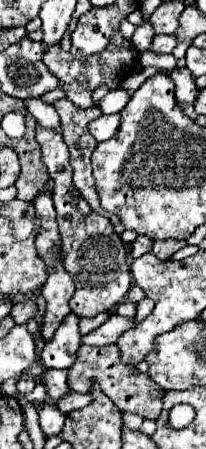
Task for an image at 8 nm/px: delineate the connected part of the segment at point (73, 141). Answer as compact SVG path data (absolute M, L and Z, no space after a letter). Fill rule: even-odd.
M66 98L54 102L54 108L56 108L58 116L60 116L60 128L62 128L62 134L64 134L64 142L66 142L66 146L68 146L68 150L70 150L70 164L72 164L72 170L74 170L74 188L76 188L76 190L80 192L80 196L82 196L82 198L92 206L94 212L98 212L98 214L110 218L112 224L118 224L118 222L120 222L118 216L106 212L106 210L100 206L98 194L96 194L96 190L94 190L92 168L90 168L90 156L92 156L94 148L98 146L98 142L96 142L94 136L88 132L88 124L90 124L92 120L96 120L96 118L102 116L100 108L98 108L98 106L92 106L92 108L82 110L82 108L76 108L76 106L74 106L70 100L66 100Z

